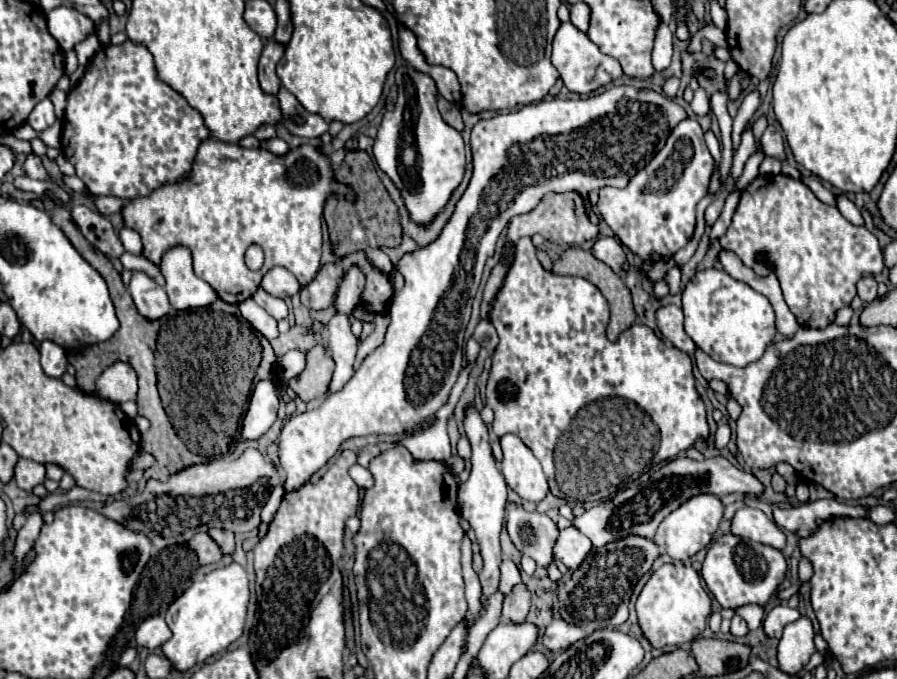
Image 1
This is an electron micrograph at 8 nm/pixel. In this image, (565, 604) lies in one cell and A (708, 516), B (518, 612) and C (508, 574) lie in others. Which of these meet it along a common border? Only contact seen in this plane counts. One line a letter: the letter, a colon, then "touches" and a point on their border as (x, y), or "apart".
A: touches (658, 544)
B: apart
C: apart

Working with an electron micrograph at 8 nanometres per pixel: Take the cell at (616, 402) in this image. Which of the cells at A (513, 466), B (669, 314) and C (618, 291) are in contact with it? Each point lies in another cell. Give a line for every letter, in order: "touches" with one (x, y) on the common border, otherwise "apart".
A: touches (533, 454)
B: touches (675, 346)
C: touches (597, 288)

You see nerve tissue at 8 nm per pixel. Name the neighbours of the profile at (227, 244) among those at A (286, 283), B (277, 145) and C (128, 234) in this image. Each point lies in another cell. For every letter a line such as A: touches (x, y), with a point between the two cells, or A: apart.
A: touches (285, 268)
B: touches (274, 152)
C: touches (139, 236)

